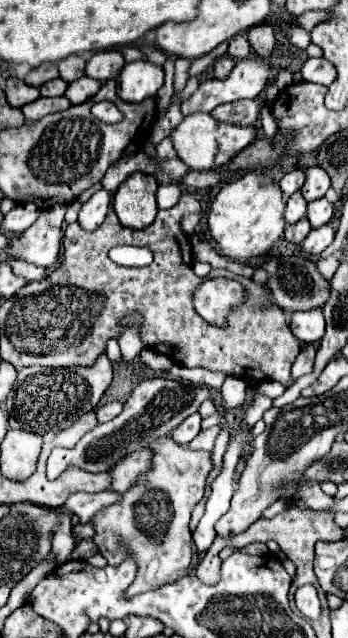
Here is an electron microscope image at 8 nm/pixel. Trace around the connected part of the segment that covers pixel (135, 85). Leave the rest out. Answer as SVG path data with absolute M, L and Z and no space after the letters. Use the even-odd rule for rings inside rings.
M148 61L126 63L118 79L118 95L128 103L140 103L146 97L158 93L164 85L164 69Z

